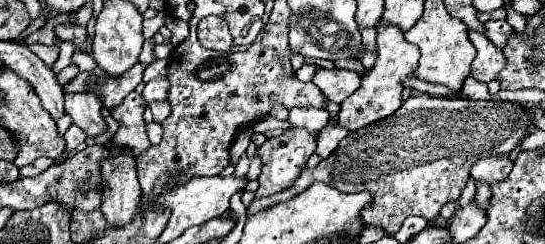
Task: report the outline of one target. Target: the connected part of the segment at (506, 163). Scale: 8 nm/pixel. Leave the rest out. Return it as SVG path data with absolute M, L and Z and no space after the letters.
M500 156L500 158L482 158L474 164L470 170L470 178L474 182L484 182L488 186L494 186L498 182L506 179L513 168L513 162L509 156Z

